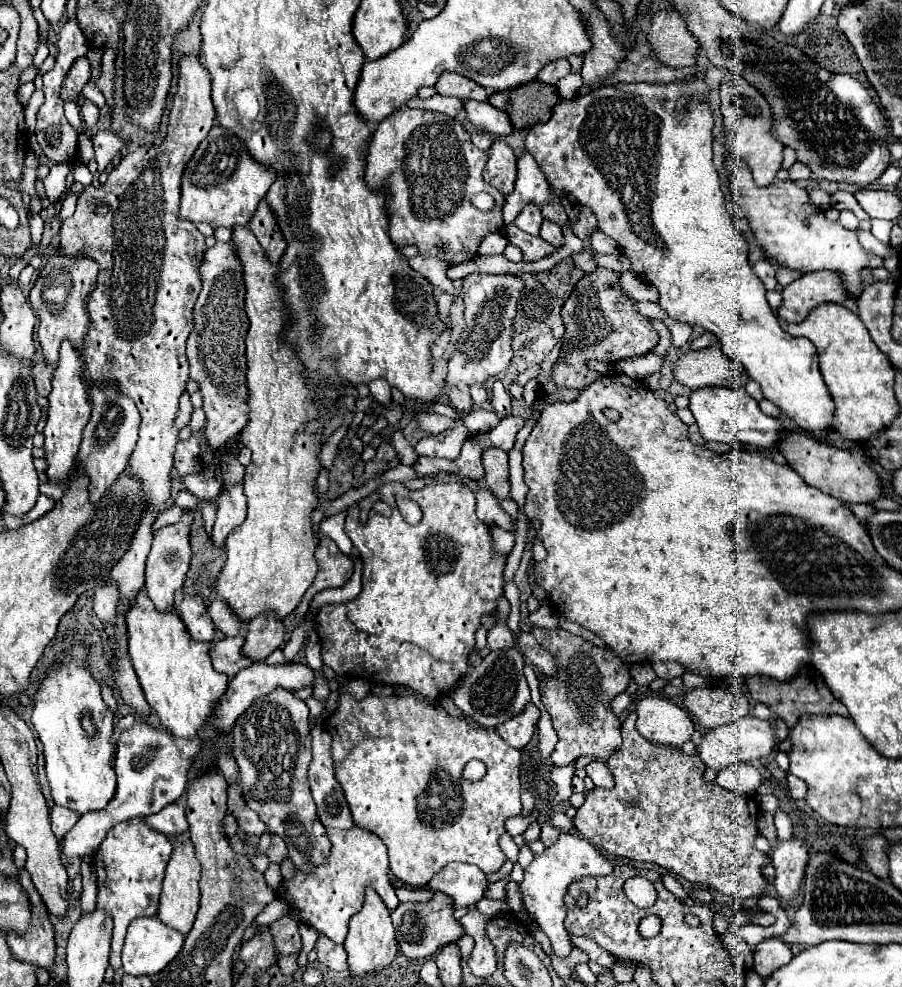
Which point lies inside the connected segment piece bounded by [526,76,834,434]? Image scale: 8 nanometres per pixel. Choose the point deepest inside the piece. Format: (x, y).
(646, 170)

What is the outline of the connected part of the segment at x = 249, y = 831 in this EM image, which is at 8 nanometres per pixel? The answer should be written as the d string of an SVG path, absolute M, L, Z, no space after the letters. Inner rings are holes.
M240 782L228 786L228 810L236 817L240 829L248 836L260 837L266 829L258 814L244 804Z

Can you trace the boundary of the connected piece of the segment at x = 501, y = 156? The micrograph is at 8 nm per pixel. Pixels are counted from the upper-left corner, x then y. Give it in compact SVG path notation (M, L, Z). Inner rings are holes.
M494 140L488 150L488 164L484 168L484 180L508 196L516 182L516 156L514 150L502 140Z

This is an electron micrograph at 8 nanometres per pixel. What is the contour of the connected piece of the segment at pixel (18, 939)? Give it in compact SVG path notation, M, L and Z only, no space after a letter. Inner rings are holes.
M26 870L20 872L20 882L28 892L32 904L32 928L28 936L14 936L8 934L8 944L16 960L30 962L40 968L52 968L56 960L56 942L54 942L54 926L50 922L50 914L36 892L30 876Z

